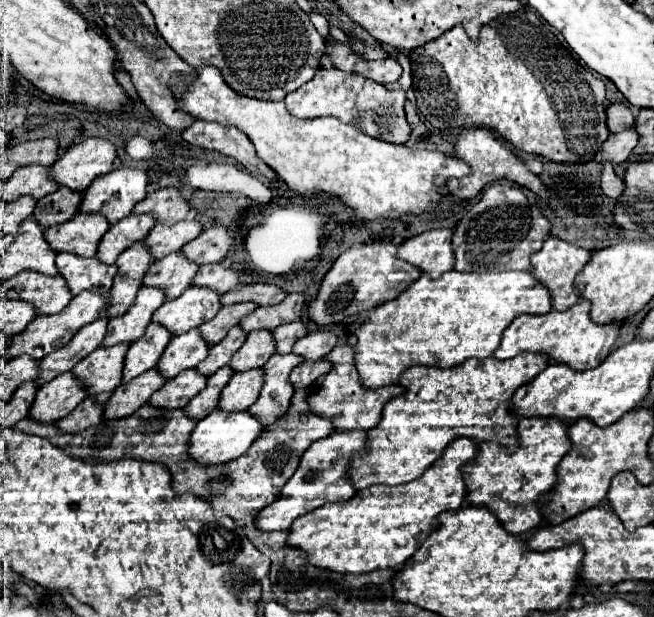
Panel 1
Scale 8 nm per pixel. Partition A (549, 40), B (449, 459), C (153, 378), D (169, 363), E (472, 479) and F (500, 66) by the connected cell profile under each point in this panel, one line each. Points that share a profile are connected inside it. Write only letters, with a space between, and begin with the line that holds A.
A F
B
C
D
E

